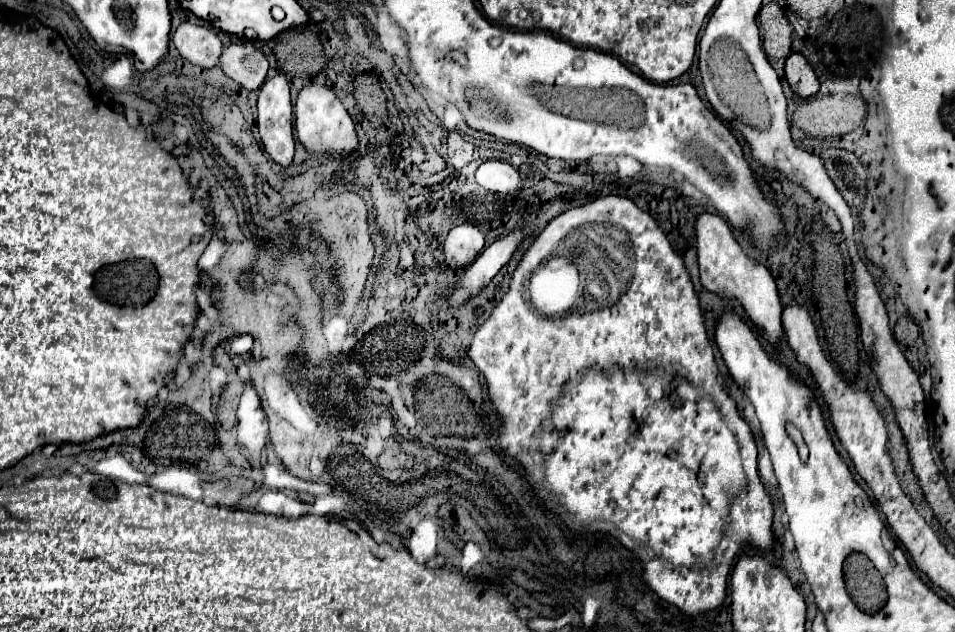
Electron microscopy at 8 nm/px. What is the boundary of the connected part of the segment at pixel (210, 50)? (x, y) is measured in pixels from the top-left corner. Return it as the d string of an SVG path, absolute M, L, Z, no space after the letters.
M182 22L176 28L172 40L182 58L186 58L188 62L202 68L212 68L218 64L222 42L212 30L196 26L192 22Z

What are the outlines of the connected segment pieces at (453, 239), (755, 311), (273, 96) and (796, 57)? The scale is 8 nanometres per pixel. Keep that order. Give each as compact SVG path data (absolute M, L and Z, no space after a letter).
M470 222L452 228L444 240L444 256L450 268L462 268L476 260L484 248L484 234Z
M702 212L694 220L694 236L696 236L696 252L698 252L698 266L700 266L700 280L702 286L710 292L720 294L722 298L736 298L746 308L750 320L770 338L772 344L778 342L778 338L784 334L782 330L782 304L778 298L778 290L774 284L772 274L768 268L756 260L752 260L740 242L734 236L734 230L730 224L716 216Z
M274 76L268 78L258 94L258 118L256 126L260 130L262 144L268 152L268 156L278 162L280 166L290 166L294 158L294 134L292 134L292 104L290 104L290 88L286 76Z
M798 52L786 58L786 80L794 90L794 94L798 94L800 98L810 98L820 90L814 70L806 62L806 58Z

